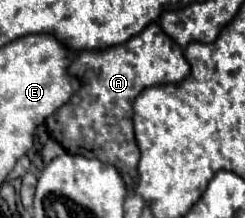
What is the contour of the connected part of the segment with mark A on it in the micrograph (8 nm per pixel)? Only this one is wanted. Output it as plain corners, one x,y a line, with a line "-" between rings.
150,23
144,31
122,45
72,55
68,75
80,79
80,89
44,121
48,135
70,155
100,159
114,165
120,175
138,179
140,151
134,137
132,105
142,89
180,83
190,75
190,65
184,59
182,47
176,45
158,23

